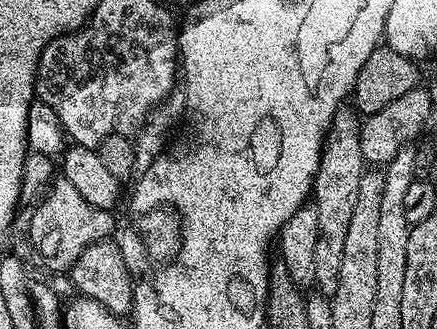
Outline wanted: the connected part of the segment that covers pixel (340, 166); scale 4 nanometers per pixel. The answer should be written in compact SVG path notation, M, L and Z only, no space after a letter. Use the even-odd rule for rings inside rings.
M342 108L335 112L325 136L325 147L321 150L321 163L313 178L311 198L319 212L319 240L315 240L315 286L326 296L333 295L335 288L339 288L343 244L347 240L355 199L359 197L359 180L366 165L361 151L361 123L356 109Z

